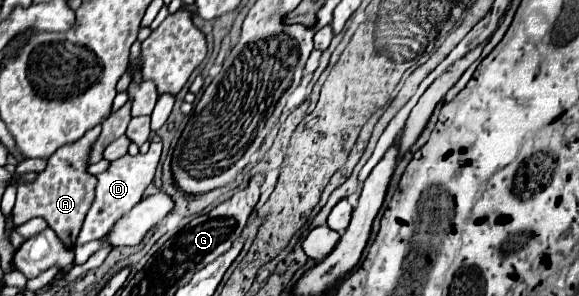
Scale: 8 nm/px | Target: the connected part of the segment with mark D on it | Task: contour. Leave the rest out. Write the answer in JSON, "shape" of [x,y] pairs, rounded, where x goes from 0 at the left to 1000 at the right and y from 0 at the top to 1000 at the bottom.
{"shape":[[[263,480],[259,493],[263,493],[263,507],[256,507],[256,520],[238,520],[238,527],[218,520],[218,527],[197,541],[183,581],[169,588],[166,669],[162,669],[159,703],[149,723],[149,743],[143,750],[130,824],[143,828],[180,801],[200,757],[200,736],[225,716],[245,676],[245,655],[249,655],[252,628],[263,615],[269,561],[276,547],[276,520],[280,520],[280,480]]]}

